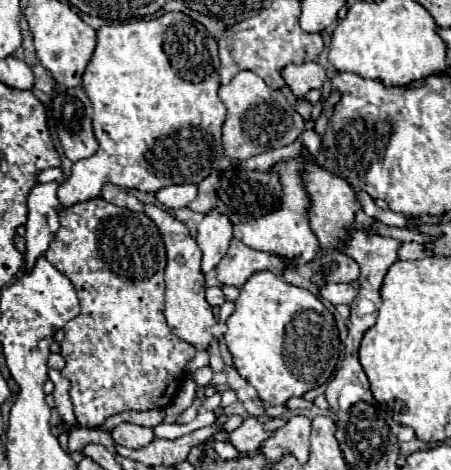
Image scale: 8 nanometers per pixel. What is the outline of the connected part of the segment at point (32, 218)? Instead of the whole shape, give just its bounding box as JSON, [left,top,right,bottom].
[26,182,58,272]

